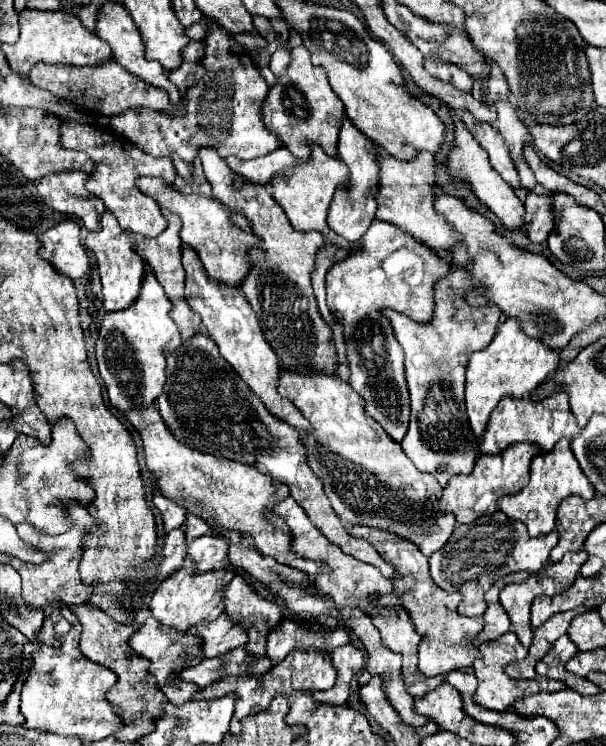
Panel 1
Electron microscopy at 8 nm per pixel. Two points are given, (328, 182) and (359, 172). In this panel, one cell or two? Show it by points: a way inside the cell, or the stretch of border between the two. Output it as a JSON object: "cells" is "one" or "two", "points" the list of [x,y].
{"cells":"two","points":[[339,158],[347,165],[348,170],[347,181],[343,185]]}

